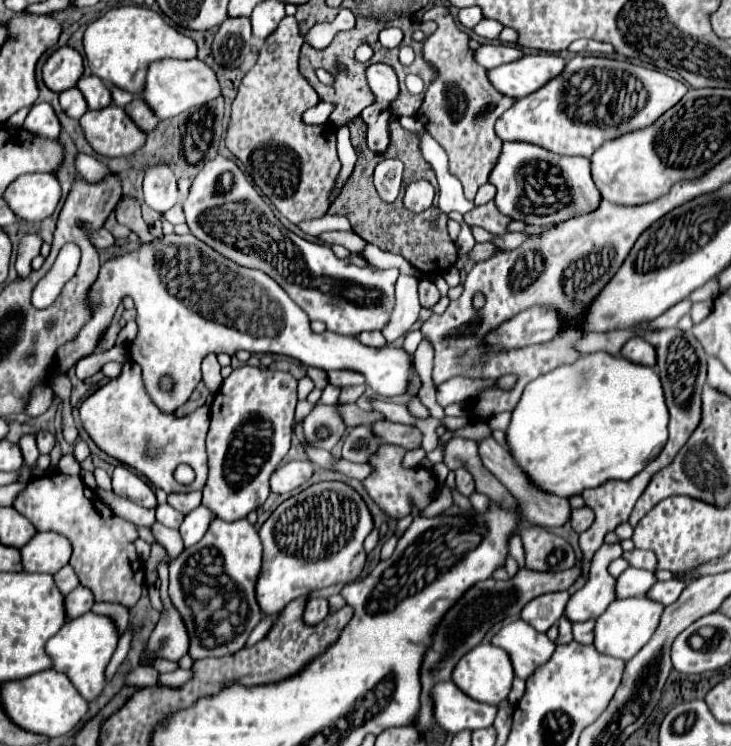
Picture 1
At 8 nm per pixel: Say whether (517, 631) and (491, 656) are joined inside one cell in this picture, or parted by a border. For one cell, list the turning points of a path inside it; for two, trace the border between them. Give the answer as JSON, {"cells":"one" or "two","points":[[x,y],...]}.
{"cells":"two","points":[[491,642],[492,644],[494,644],[494,646],[500,647],[502,648],[502,650],[508,652],[509,659],[512,659],[514,674],[517,677]]}

